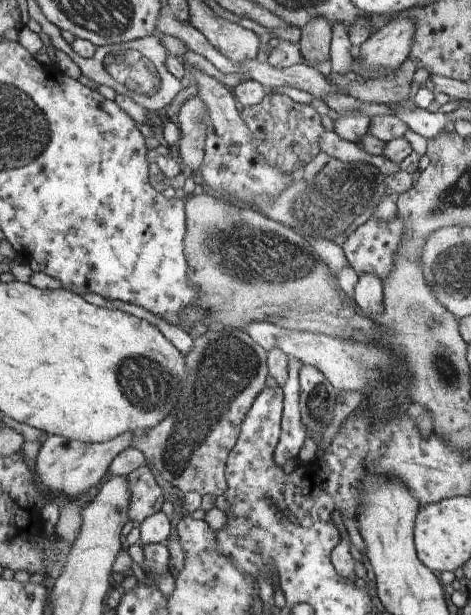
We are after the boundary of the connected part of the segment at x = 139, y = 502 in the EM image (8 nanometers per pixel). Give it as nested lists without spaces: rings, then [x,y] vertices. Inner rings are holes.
[[[144,464],[126,476],[130,487],[130,519],[135,525],[162,509],[165,499],[152,470]]]

